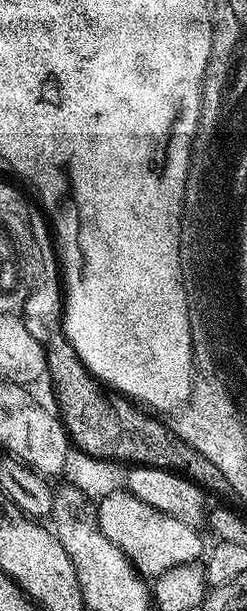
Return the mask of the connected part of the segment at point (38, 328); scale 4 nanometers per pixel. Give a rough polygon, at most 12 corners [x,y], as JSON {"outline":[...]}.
{"outline":[[61,276],[22,318],[69,440],[94,458],[230,481],[167,422],[109,390],[64,331]]}

